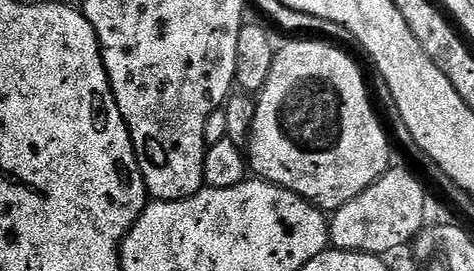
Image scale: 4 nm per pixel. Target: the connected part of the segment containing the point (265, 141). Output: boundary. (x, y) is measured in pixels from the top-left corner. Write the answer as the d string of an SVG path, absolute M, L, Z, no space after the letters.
M325 40L289 42L276 51L270 79L256 99L251 153L247 162L258 179L295 192L322 212L338 210L343 204L355 200L371 184L391 168L389 138L373 111L369 90L361 70L341 50L328 46Z

